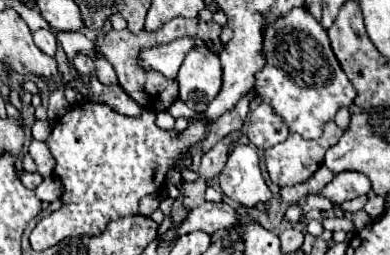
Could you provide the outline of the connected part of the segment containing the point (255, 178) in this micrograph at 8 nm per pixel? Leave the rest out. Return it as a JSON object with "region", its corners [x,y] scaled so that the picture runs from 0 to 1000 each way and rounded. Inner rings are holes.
{"region":[[[603,561],[577,663],[562,686],[562,725],[587,780],[628,812],[649,812],[695,780],[695,749],[679,725],[664,663],[659,584],[644,569]]]}

